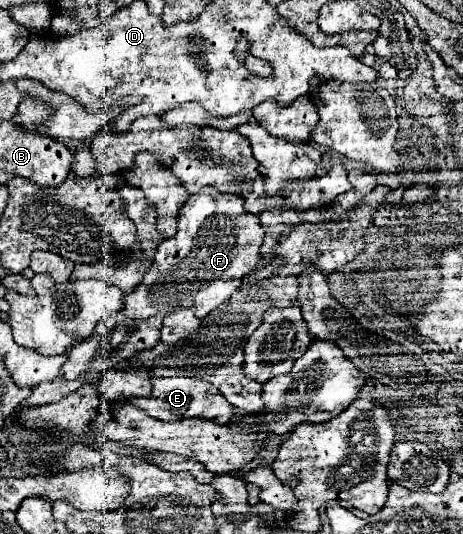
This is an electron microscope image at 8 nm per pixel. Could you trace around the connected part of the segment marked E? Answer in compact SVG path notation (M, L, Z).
M153 377L153 393L151 397L133 397L127 405L135 405L137 409L143 409L149 413L149 417L159 419L159 421L181 421L199 415L201 419L213 419L221 425L235 421L233 405L225 401L225 397L209 385L209 381L203 379L191 379L191 377Z

